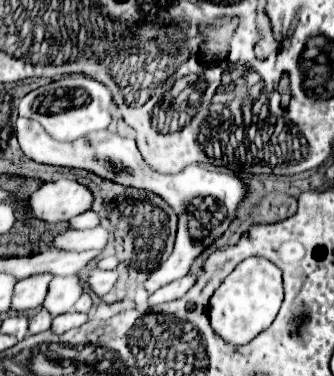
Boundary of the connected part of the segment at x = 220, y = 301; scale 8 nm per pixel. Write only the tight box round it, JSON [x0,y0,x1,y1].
[210,258,282,346]

